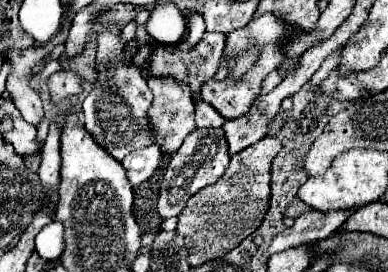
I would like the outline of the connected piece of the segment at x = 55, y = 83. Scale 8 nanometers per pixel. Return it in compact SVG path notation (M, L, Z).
M73 70L55 72L55 74L49 78L51 100L69 98L69 96L79 94L81 90L83 90L83 80L81 80L81 76L77 76Z

